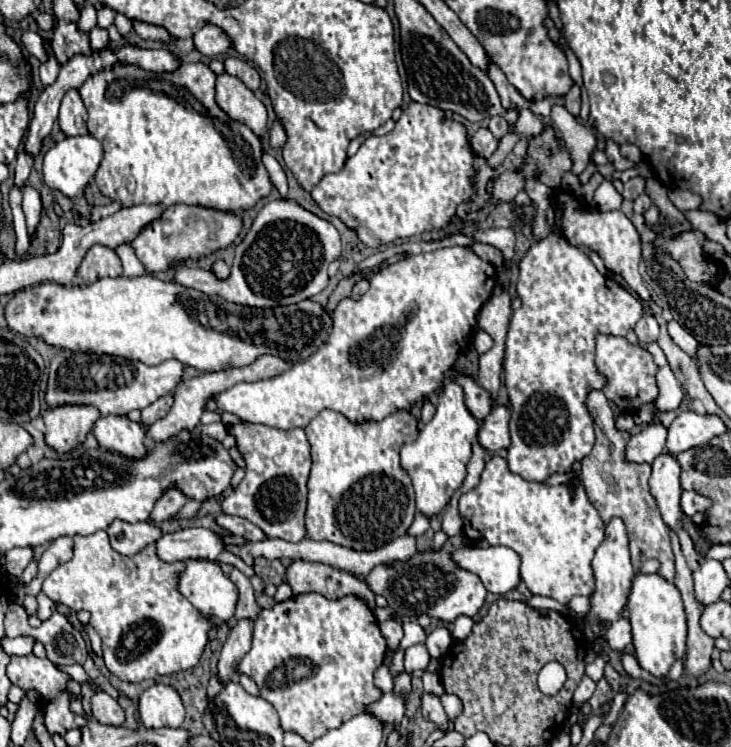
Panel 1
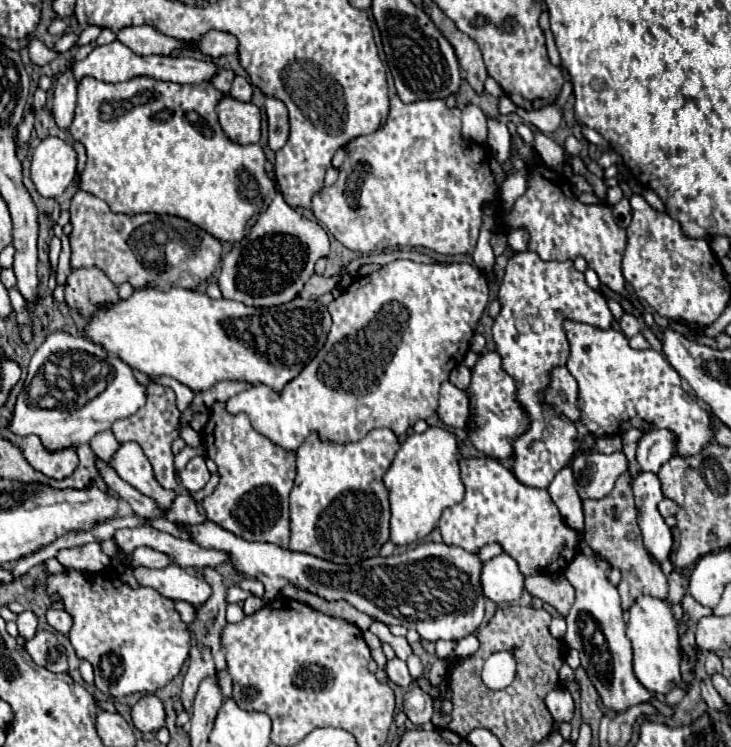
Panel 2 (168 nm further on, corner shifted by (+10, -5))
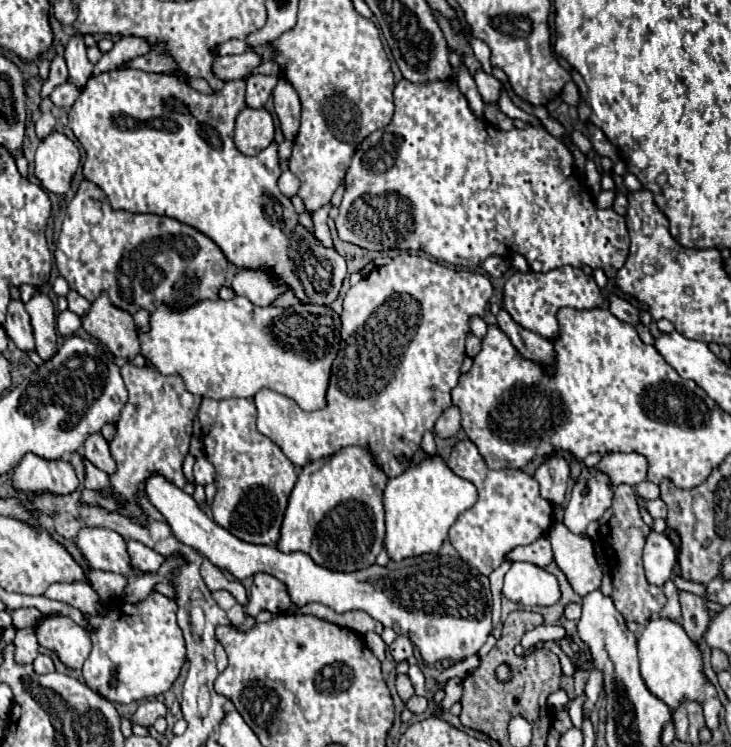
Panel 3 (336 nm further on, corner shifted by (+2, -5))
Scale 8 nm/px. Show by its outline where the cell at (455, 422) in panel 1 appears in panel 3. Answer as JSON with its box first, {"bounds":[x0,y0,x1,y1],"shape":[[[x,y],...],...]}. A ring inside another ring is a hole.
{"bounds":[384,457,476,561],"shape":[[[428,457],[416,467],[408,467],[400,477],[390,479],[384,489],[386,537],[384,547],[392,561],[438,553],[448,539],[448,529],[460,513],[476,503],[476,487],[454,475],[440,457]]]}

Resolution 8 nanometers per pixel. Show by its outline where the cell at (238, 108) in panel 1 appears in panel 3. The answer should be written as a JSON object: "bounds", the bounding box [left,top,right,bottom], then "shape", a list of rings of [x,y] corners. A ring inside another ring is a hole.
{"bounds":[234,107,274,155],"shape":[[[246,107],[236,117],[234,129],[236,147],[244,155],[258,155],[274,141],[274,121],[266,109],[252,109]]]}

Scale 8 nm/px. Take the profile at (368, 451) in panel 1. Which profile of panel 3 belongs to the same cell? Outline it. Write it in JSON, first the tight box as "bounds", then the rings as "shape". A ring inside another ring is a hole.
{"bounds":[276,447,386,571],"shape":[[[348,447],[342,451],[342,457],[334,461],[330,457],[328,461],[318,459],[310,465],[306,465],[298,481],[290,493],[288,507],[284,513],[284,521],[280,527],[280,539],[276,547],[280,551],[300,551],[312,557],[312,561],[320,567],[326,567],[330,571],[358,571],[364,567],[374,565],[376,555],[382,551],[384,545],[384,505],[382,505],[382,493],[386,487],[386,473],[374,463],[370,453],[366,453],[362,447]]]}

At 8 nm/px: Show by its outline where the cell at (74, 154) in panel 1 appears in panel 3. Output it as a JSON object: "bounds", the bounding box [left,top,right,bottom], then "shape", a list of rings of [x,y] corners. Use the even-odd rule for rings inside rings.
{"bounds":[36,131,80,195],"shape":[[[52,131],[36,149],[36,177],[50,193],[64,195],[80,165],[78,147],[58,131]]]}

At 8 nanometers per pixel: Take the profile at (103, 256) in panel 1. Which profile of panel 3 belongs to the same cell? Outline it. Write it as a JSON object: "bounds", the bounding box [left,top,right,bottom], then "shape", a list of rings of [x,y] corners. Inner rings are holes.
{"bounds":[82,295,140,361],"shape":[[[100,295],[94,303],[90,313],[84,315],[82,327],[98,341],[108,345],[108,349],[126,361],[132,361],[140,353],[138,331],[134,325],[132,315],[112,307],[106,295]]]}

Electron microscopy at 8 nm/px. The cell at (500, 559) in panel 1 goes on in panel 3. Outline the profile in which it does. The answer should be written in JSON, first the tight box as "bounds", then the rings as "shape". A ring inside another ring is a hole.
{"bounds":[502,563,560,607],"shape":[[[512,563],[502,593],[524,607],[550,607],[560,601],[558,579],[532,563]]]}

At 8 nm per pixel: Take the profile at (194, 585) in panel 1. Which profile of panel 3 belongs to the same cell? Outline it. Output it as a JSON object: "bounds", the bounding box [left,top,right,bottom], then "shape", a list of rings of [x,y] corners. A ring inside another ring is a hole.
{"bounds":[76,527,140,575],"shape":[[[86,527],[78,531],[76,543],[94,569],[122,573],[122,575],[130,573],[140,575],[138,571],[132,571],[132,567],[128,567],[126,541],[122,535],[116,535],[116,531],[102,527],[92,527],[92,529]]]}

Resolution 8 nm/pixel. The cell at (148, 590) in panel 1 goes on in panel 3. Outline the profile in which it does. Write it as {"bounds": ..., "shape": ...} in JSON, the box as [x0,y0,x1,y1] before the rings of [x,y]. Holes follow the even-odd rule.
{"bounds":[82,593,186,703],"shape":[[[150,593],[142,603],[130,605],[126,601],[116,601],[116,607],[110,607],[102,617],[88,617],[90,625],[96,627],[96,633],[90,633],[92,651],[82,667],[84,683],[114,703],[134,703],[148,697],[156,697],[172,687],[184,661],[186,645],[180,627],[176,625],[176,603],[160,593]]]}

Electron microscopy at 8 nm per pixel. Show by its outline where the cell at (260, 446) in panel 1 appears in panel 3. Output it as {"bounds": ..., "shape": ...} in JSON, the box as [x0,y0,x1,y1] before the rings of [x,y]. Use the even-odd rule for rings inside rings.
{"bounds":[198,399,298,545],"shape":[[[204,399],[198,419],[206,457],[216,469],[214,521],[246,543],[276,545],[288,495],[298,479],[296,467],[278,445],[256,429],[256,405],[252,399]]]}

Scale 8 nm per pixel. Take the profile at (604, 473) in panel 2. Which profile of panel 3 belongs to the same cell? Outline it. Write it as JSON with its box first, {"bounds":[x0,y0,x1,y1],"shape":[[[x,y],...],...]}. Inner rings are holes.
{"bounds":[564,467,614,533],"shape":[[[584,467],[570,493],[570,501],[564,509],[564,525],[572,533],[584,533],[588,523],[598,521],[612,505],[614,489],[596,475],[596,471]]]}

